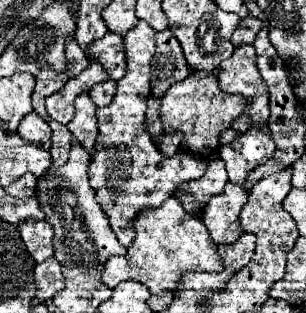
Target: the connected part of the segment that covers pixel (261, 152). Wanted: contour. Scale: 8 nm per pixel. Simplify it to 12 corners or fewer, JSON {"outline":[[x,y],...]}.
{"outline":[[249,126],[219,152],[229,180],[247,174],[275,152],[269,128]]}

